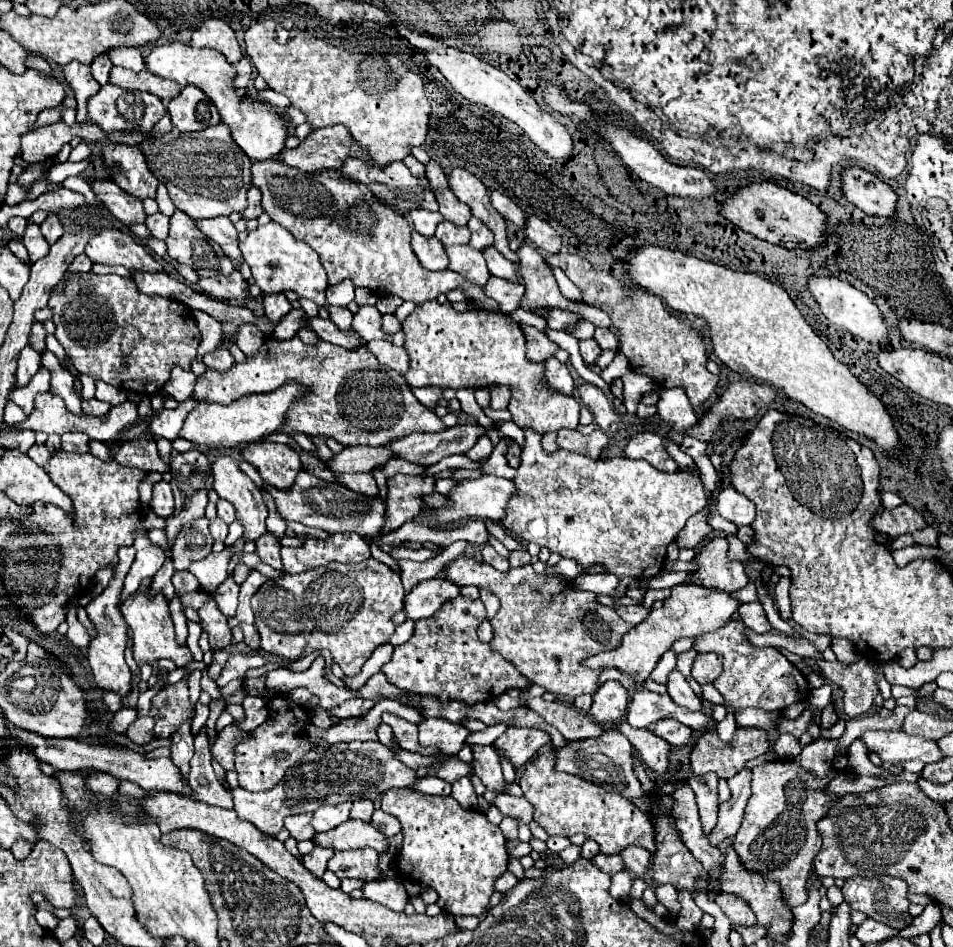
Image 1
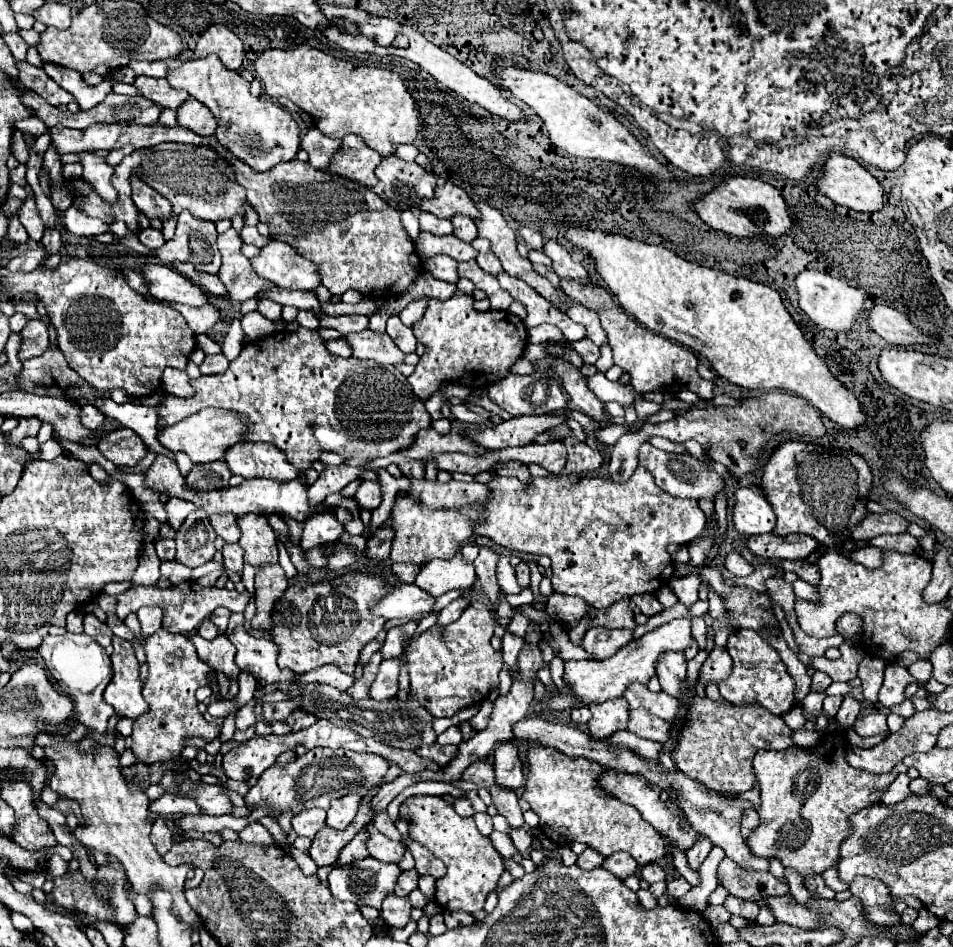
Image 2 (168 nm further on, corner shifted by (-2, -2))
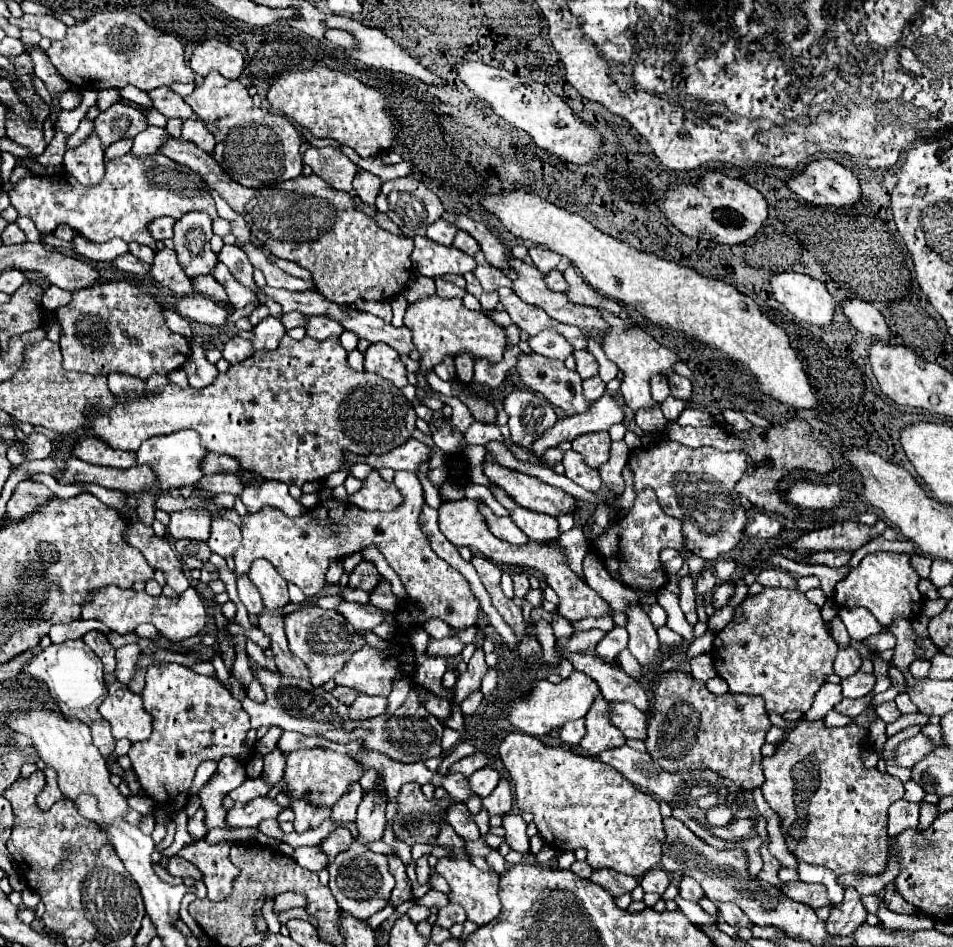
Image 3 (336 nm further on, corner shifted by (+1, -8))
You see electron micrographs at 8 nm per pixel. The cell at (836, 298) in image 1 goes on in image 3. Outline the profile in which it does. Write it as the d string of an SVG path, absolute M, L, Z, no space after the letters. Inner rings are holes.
M777 273L769 279L771 291L799 321L827 327L833 323L837 301L825 283L803 273Z

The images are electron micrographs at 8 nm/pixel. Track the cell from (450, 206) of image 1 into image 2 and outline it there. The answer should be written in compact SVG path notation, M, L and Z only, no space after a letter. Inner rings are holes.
M456 215L452 217L452 223L454 223L454 235L462 241L474 241L476 239L476 223L466 219L464 215Z

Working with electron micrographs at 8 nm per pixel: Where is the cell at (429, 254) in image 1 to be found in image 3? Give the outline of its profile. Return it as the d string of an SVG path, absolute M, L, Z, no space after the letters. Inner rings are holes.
M437 277L435 285L437 285L437 295L439 297L463 297L465 295L465 289L459 289L455 283L445 281L443 277Z

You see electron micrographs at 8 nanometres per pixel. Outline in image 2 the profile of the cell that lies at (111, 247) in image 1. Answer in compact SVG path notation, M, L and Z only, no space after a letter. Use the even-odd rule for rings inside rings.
M146 265L142 275L150 287L150 293L160 301L184 303L190 307L204 307L210 303L208 295L198 285L190 283L166 265Z

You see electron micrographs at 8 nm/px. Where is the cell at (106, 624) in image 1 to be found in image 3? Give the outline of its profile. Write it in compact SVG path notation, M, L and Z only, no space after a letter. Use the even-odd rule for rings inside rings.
M115 673L105 675L109 693L99 705L99 713L111 723L115 739L145 741L151 735L151 717L145 713L143 699L129 685L121 685Z

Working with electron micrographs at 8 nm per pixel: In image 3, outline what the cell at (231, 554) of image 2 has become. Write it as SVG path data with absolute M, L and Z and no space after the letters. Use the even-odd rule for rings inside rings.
M245 573L241 577L237 577L237 593L239 593L239 599L243 601L243 605L247 607L253 625L257 625L257 615L261 613L263 603L261 603L259 591L255 589L255 585L249 581L249 577Z

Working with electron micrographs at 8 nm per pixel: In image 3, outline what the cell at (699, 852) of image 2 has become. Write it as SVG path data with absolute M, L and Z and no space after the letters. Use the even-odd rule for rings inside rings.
M683 875L681 877L679 889L681 889L681 897L683 899L689 899L689 901L699 901L705 895L703 889L701 889L701 885L697 881L693 881L689 875Z

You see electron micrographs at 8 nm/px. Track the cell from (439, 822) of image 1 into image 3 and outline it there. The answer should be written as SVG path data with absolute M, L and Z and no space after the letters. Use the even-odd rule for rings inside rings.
M437 817L437 825L439 825L439 835L435 837L435 843L441 845L443 849L449 849L449 853L451 853L451 857L441 857L437 867L435 867L435 871L439 875L443 875L445 881L449 883L449 887L451 887L451 891L447 893L449 903L461 905L467 911L467 919L469 921L473 921L477 925L487 925L501 911L501 903L499 903L499 897L497 897L500 876L494 871L481 871L481 869L471 863L471 857L465 851L465 839L459 837L455 833L455 829L447 821Z

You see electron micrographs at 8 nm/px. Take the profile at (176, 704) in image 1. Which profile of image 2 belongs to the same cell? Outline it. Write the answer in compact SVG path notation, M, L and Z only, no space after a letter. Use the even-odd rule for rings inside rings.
M160 629L148 637L148 643L144 643L144 651L150 675L144 683L142 693L150 705L150 711L148 715L142 715L134 721L132 753L136 755L136 759L146 765L156 761L170 761L182 753L188 737L202 737L206 743L218 739L220 725L208 723L204 719L194 697L198 687L212 687L210 675L214 673L214 669L198 657L196 647L188 641L188 637Z

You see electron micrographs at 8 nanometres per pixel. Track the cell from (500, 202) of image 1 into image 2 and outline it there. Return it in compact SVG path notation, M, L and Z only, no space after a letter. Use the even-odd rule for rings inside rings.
M520 225L520 235L522 235L522 239L528 243L528 247L530 247L530 249L542 251L542 247L544 247L544 239L542 239L542 235L540 235L540 233L536 233L536 231L532 231L532 229L528 229L528 227Z

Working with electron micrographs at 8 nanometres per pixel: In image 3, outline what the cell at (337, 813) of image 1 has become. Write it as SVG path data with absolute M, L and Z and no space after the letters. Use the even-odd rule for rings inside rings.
M353 783L349 785L349 793L345 797L341 797L333 809L331 809L331 819L337 821L337 823L349 823L349 821L355 821L355 813L357 813L357 807L361 803L361 797L363 797L363 789L359 783Z

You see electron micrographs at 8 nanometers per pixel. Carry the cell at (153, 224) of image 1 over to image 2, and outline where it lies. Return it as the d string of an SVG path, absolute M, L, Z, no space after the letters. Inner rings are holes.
M152 227L142 229L142 231L138 233L138 239L140 239L148 249L158 249L158 247L164 245L164 237L162 237L162 233L156 231L156 229L152 229Z

